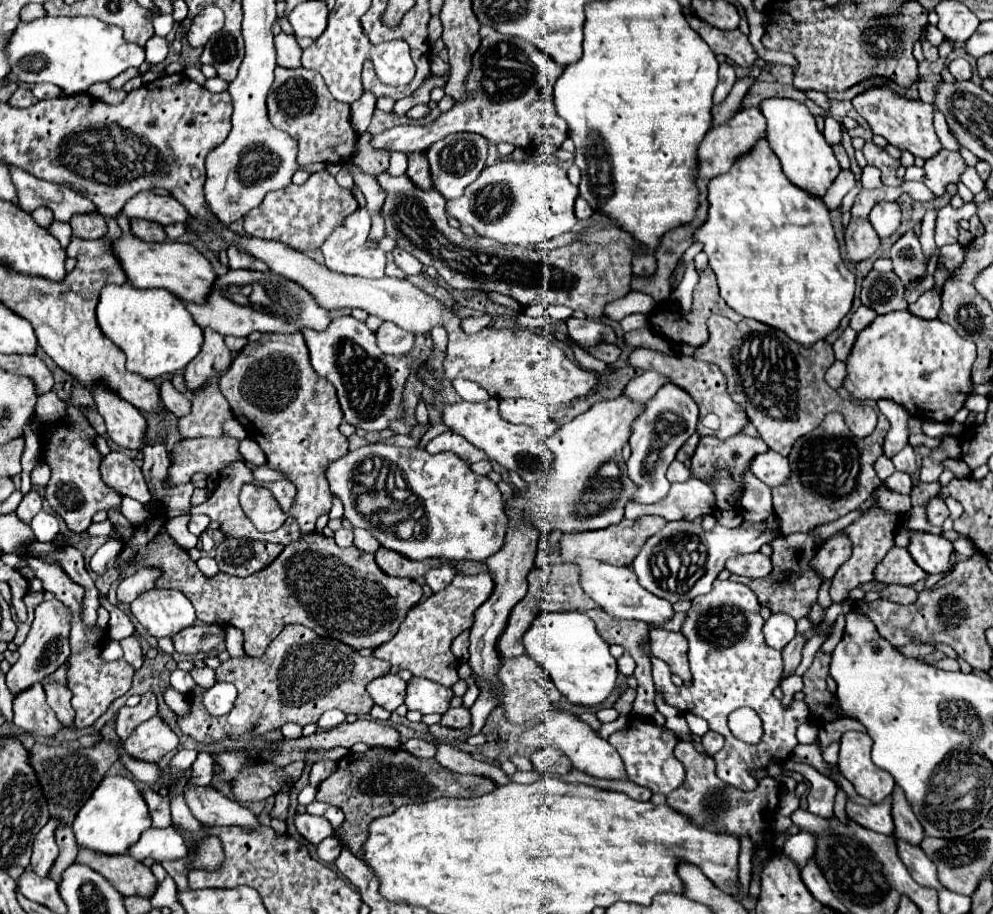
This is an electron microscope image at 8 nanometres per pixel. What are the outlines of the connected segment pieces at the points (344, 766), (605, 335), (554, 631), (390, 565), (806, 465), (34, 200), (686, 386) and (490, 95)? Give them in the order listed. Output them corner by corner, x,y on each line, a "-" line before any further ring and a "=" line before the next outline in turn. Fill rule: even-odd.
370,748
362,754
348,754
338,762
336,772
318,786
316,800
338,806
346,814
346,822
340,828
350,850
362,858
362,844
366,840
370,820
386,816
400,808
402,804
420,804
440,796
466,798
470,794
482,796
496,788
496,784
486,776
476,774
456,774
440,766
436,760
416,758
406,750
390,748
=
572,316
566,320
566,326
568,326
568,336
574,342
578,342
584,350
598,346
600,342
616,344
616,340
618,340
616,330
606,322
596,322
590,318
=
544,612
526,632
524,646
526,652
548,670
562,696
576,706
596,708
616,690
616,660
588,616
578,612
=
378,548
376,552
376,564
382,568
382,572
390,576
400,576
400,578
418,578
424,576
426,570
436,566
436,558
426,558
426,560
410,560
406,556
400,556
398,552
=
826,414
822,424
810,434
796,440
788,454
790,476
784,484
772,488
774,514
780,520
780,532
812,532
814,528
834,522
848,512
860,508
880,484
874,472
874,462
880,458
884,436
890,430
886,416
878,414
876,430
866,438
856,438
844,424
842,414
=
4,164
4,166
16,188
16,196
18,196
16,204
20,208
24,208
26,212
46,206
54,212
56,220
68,222
72,218
72,214
96,210
94,202
90,202
80,192
74,192
72,188
54,184
54,182
46,182
46,180
38,180
30,172
26,172
18,166
12,166
12,164
=
634,348
634,352
630,354
628,360
630,360
630,364
634,368
656,370
656,372
664,374
666,378
670,378
672,384
676,384
682,390
690,392
690,396
694,398
694,402
700,408
700,422
698,422
698,430
696,430
700,436
712,434
712,436
718,436
718,438
730,438
730,436
738,434
740,428
748,422
742,408
738,408
738,404
734,404
734,400
730,400
730,396
726,392
726,380
724,380
722,372
714,364
696,362
690,356
664,354
664,352
652,350
652,348
=
480,26
480,46
470,58
470,72
466,78
466,100
454,102
448,112
442,112
430,124
400,124
382,134
376,134
372,144
388,152
426,150
430,144
452,132
474,132
486,136
490,142
510,142
518,148
532,150
544,142
560,146
566,134
566,122
558,118
552,104
554,80
562,74
546,52
534,44
496,32
490,26

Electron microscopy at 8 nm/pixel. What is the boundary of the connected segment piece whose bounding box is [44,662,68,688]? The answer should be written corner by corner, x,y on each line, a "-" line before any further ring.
66,662
66,664
62,664
56,672
48,674
48,676
44,678
44,682
56,682
56,684
62,684
62,686
66,686
66,688
68,688
68,682
66,682
66,670
68,670
68,662

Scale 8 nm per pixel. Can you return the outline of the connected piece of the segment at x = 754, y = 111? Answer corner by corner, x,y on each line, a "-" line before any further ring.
744,108
728,124
712,128
698,146
698,176
696,176
696,180
710,180
718,174
728,172
732,162
742,152
748,152
752,148
752,144
756,144
756,140
764,136
764,132
766,132
766,118
760,114
758,108

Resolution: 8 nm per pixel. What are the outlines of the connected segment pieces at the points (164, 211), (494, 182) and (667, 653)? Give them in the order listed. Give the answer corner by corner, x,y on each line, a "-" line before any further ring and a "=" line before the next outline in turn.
138,192
132,196
124,208
122,214
128,218
142,218
142,220
152,220
162,226
168,226
172,222
186,222
188,212
178,204
172,196
158,196
154,192
=
541,154
528,157
527,162
525,160
522,164
502,160
486,166
460,198
446,202
446,212
460,224
472,226
480,236
492,238
500,244
530,248
576,228
576,198
578,188
570,184
566,172
558,163
549,162
=
664,628
650,630
650,652
664,660
672,674
678,674
684,682
690,680
688,668
688,640
682,632
670,632

